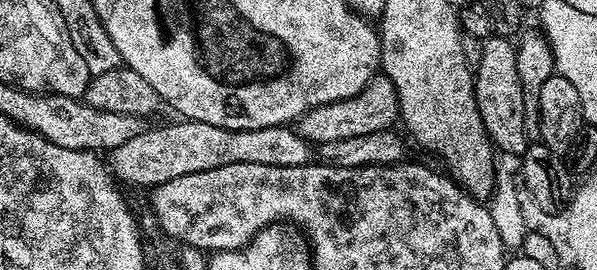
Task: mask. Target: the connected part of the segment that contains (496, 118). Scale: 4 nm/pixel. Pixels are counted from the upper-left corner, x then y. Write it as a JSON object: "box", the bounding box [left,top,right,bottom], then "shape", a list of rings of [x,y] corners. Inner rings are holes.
{"box":[474,34,530,157],"shape":[[[493,34],[491,39],[484,40],[482,61],[474,69],[474,82],[476,85],[476,113],[482,117],[485,136],[492,142],[497,152],[505,151],[508,155],[523,157],[530,141],[524,132],[524,95],[522,84],[518,77],[517,44],[511,38]]]}

